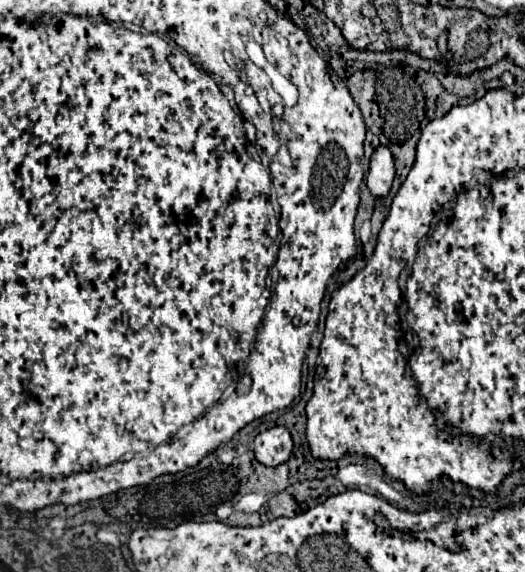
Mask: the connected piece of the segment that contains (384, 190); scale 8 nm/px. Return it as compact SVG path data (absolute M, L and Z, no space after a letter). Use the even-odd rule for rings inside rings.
M378 146L370 158L370 170L368 170L368 188L374 196L386 196L390 192L392 180L394 180L396 168L394 168L394 154L388 146Z

